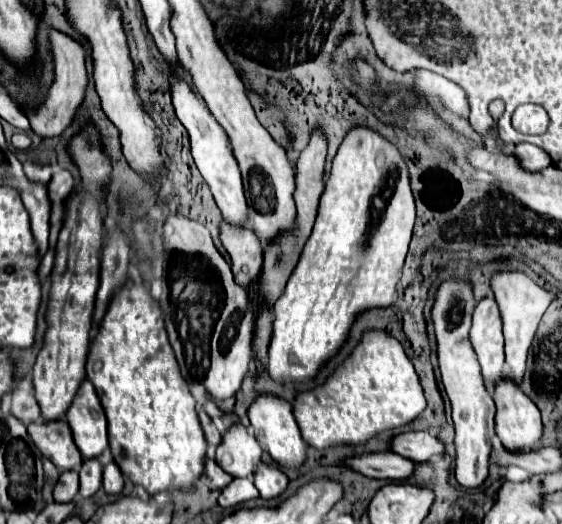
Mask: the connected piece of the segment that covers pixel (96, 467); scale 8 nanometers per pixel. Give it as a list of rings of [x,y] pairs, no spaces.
[[[85,459],[81,467],[81,487],[79,495],[81,497],[91,497],[99,491],[101,479],[103,479],[103,465],[99,459]]]

